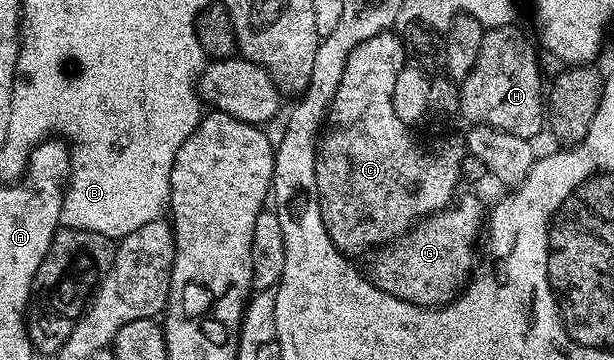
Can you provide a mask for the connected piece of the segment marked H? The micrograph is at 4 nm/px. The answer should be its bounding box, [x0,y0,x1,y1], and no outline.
[459,24,544,140]

